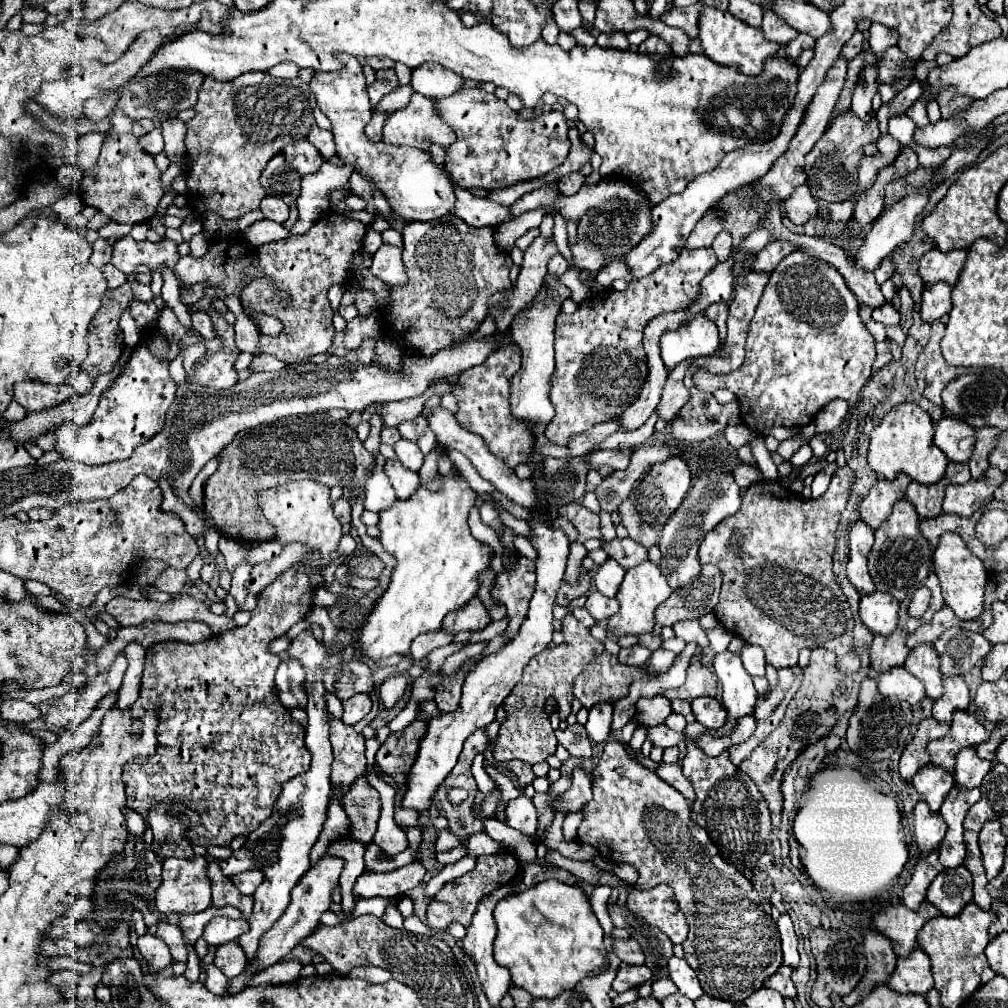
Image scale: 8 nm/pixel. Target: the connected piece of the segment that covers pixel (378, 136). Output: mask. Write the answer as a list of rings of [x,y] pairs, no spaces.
[[[375,113],[375,115],[371,117],[371,121],[367,123],[365,133],[369,135],[371,141],[381,141],[381,139],[383,139],[383,123],[385,123],[387,115],[389,115],[389,113]]]

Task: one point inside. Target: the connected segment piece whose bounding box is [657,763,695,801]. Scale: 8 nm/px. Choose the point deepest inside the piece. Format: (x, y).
(671, 773)

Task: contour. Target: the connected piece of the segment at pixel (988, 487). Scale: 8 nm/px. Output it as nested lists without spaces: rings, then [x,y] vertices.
[[[989,467],[983,479],[971,479],[965,485],[947,485],[945,499],[943,499],[943,511],[955,513],[955,515],[971,515],[979,507],[989,505],[993,499],[993,491],[1005,481],[1005,473]]]

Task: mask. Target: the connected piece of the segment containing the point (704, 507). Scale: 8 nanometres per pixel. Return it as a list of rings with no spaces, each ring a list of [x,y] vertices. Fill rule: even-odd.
[[[713,449],[701,453],[699,461],[697,461],[693,485],[687,491],[683,505],[679,505],[679,513],[675,513],[675,517],[671,517],[671,521],[667,521],[667,525],[661,531],[661,539],[659,539],[659,549],[661,549],[659,569],[667,577],[667,583],[671,589],[679,589],[699,575],[701,565],[699,565],[697,551],[699,551],[703,537],[717,523],[735,515],[739,511],[739,505],[741,505],[741,495],[739,495],[739,487],[733,479],[733,473],[717,459]]]

